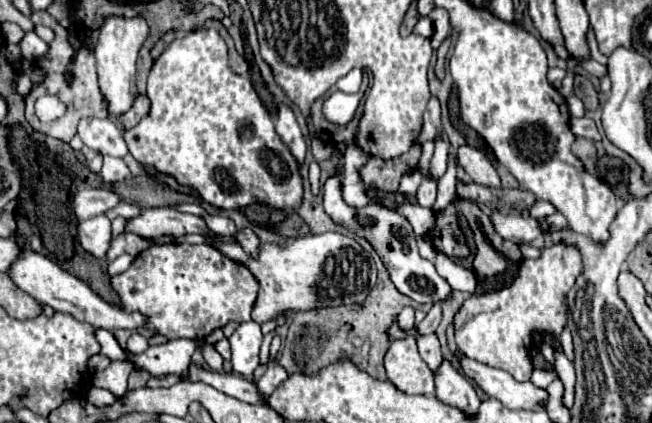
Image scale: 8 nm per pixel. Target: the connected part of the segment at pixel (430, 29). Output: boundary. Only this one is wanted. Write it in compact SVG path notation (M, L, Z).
M428 16L420 18L420 20L418 20L418 24L414 26L414 32L416 32L416 34L420 34L420 36L424 36L424 38L430 38L430 36L434 34L434 26L432 26L432 20L430 20Z

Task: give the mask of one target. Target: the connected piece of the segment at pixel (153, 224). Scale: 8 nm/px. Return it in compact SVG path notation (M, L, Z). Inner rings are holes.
M144 208L144 210L140 210L138 216L126 220L124 232L138 234L138 236L148 238L148 240L150 238L156 240L162 234L178 234L178 236L182 236L182 234L206 234L206 224L202 218L198 218L194 214L180 214L174 208Z

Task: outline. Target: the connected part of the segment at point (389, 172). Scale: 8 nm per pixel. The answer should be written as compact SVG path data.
M412 144L408 152L404 152L398 158L392 160L382 160L382 158L370 158L362 170L360 176L362 180L370 186L376 186L380 190L386 192L396 192L398 190L398 182L402 178L402 174L414 172L418 170L418 160L422 156L422 148L420 144Z

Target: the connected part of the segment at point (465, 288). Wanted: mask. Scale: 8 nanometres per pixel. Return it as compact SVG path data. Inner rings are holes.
M442 252L436 254L434 266L436 266L438 274L452 286L452 290L462 290L462 292L474 294L474 290L476 290L476 276L474 276L470 270L458 266L456 262L452 262L452 260L450 260L446 254L442 254Z

